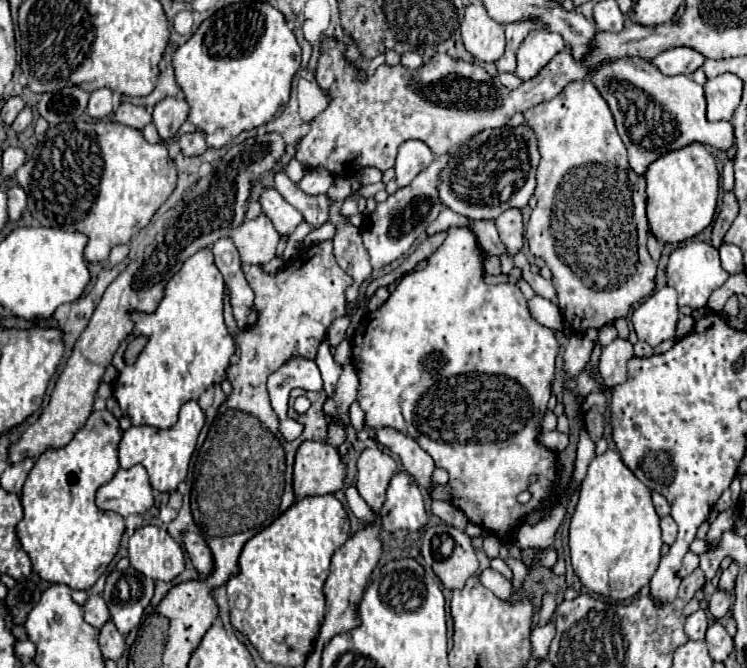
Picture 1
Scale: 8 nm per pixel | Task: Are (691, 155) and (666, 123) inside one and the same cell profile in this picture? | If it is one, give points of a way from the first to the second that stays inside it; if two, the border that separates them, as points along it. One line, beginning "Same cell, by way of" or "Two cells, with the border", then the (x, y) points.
Two cells, with the border (644, 176), (650, 164), (658, 160), (658, 158), (663, 158), (668, 152), (685, 148), (696, 142), (706, 146)

